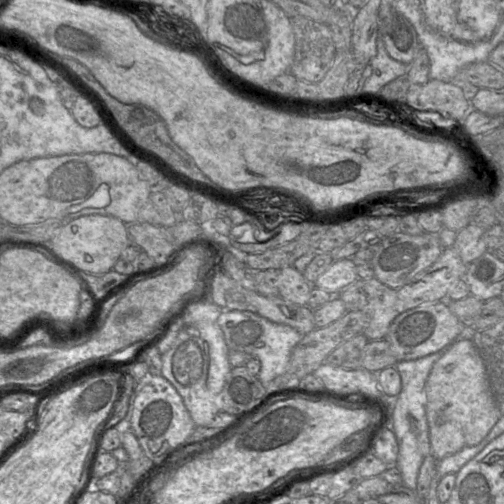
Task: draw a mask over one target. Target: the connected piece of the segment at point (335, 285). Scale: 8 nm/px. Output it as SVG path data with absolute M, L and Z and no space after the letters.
M341 259L334 261L313 286L327 291L333 297L339 297L339 292L357 279L355 262L352 259Z

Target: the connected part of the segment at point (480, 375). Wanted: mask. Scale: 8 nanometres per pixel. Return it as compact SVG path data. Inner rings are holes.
M472 340L454 341L450 345L446 353L434 363L425 391L431 454L436 460L442 460L465 447L478 445L502 416L491 390L485 363Z

